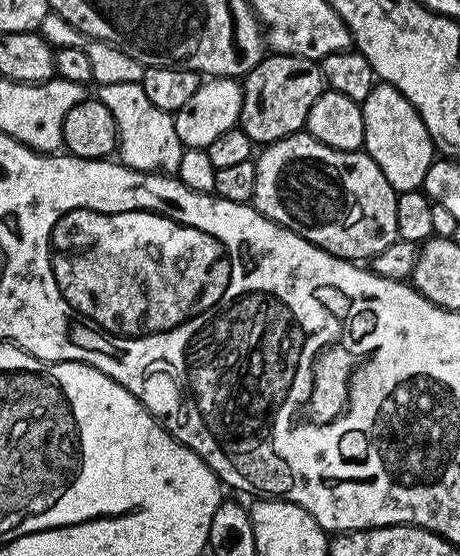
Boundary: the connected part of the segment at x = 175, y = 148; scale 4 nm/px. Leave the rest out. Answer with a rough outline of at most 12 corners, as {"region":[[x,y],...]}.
{"region":[[141,83],[101,84],[123,165],[177,173],[186,148],[173,115]]}

